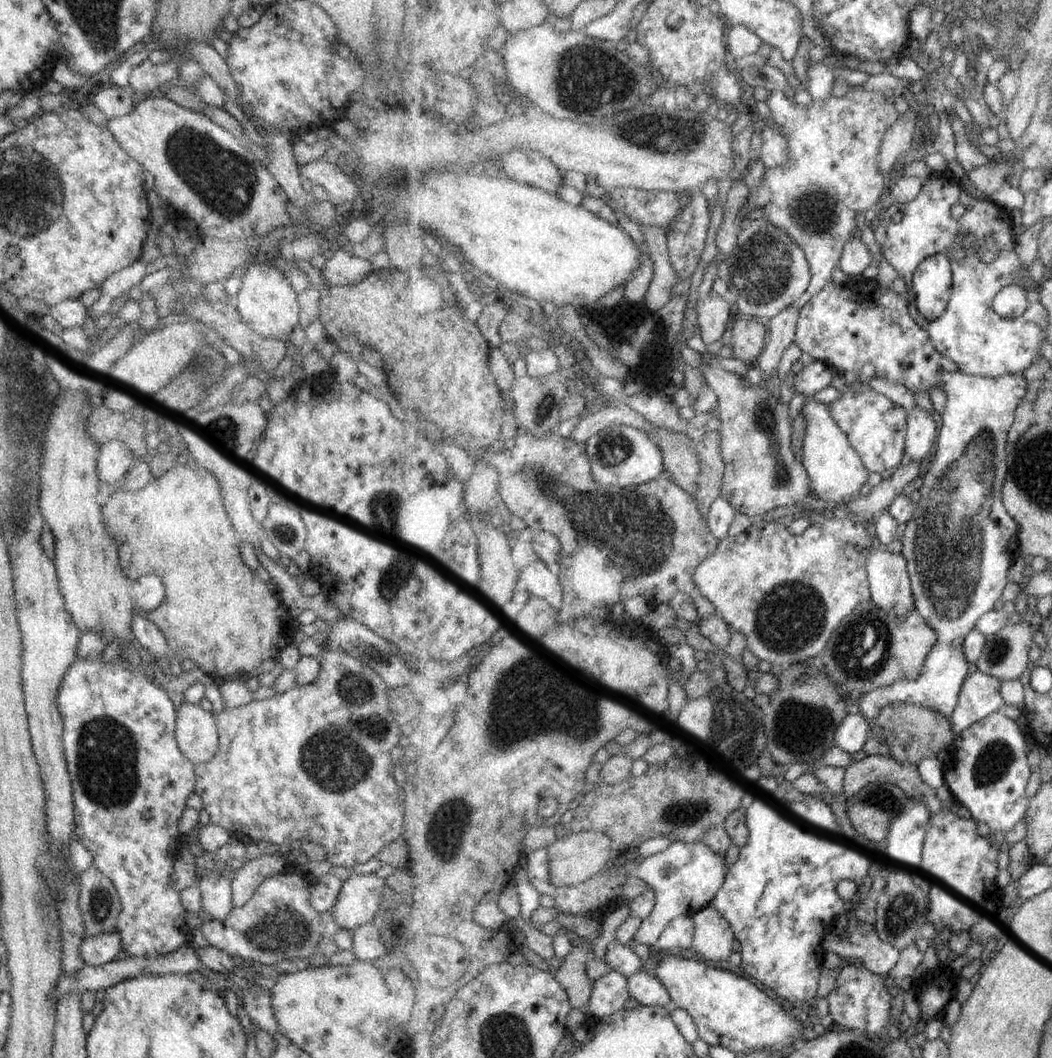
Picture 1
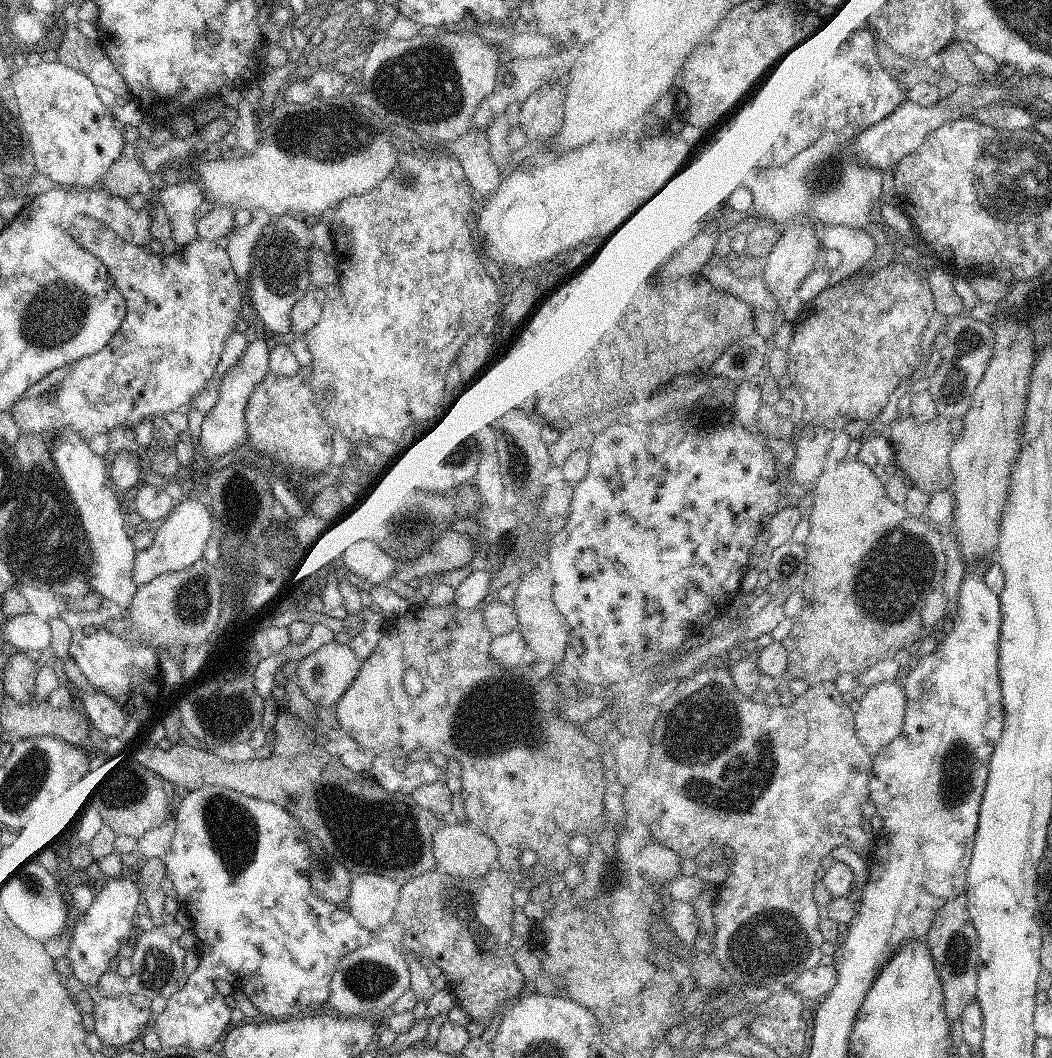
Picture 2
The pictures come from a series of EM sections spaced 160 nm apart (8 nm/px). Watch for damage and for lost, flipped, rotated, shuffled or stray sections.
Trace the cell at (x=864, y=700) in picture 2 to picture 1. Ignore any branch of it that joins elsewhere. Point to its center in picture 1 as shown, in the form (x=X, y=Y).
(x=193, y=733)

